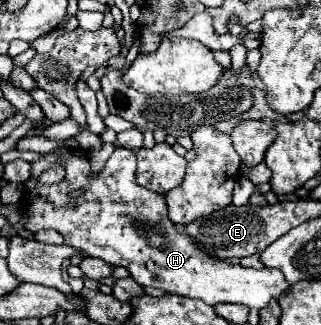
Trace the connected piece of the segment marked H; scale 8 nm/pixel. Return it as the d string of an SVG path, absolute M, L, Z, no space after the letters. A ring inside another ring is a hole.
M116 147L104 169L96 175L96 179L90 179L90 163L88 157L82 149L72 151L64 157L62 165L66 167L66 179L56 183L56 185L38 185L36 177L48 169L56 157L42 155L38 161L32 163L32 177L24 185L24 199L26 199L26 213L28 213L28 223L26 229L36 233L42 229L54 229L64 237L64 243L76 249L82 249L90 257L100 257L110 265L120 265L130 271L130 275L144 287L156 287L166 293L182 295L182 297L192 297L192 299L202 299L208 305L218 305L218 303L240 303L246 307L254 309L264 309L270 305L270 301L278 301L282 295L290 291L290 283L284 279L284 275L278 269L252 269L252 267L242 267L242 265L232 265L222 259L212 259L206 253L202 253L188 235L178 233L176 225L168 219L166 215L166 201L158 193L152 193L148 189L142 189L136 183L136 155L130 149ZM74 189L86 189L82 197L70 199L68 193Z

